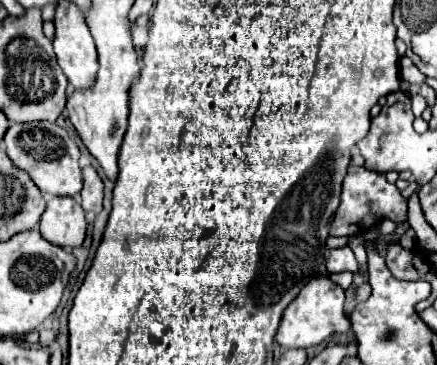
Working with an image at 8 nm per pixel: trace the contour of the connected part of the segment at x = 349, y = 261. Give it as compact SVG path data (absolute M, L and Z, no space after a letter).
M342 246L342 248L336 248L336 250L330 250L330 256L326 260L326 270L332 274L332 272L344 272L344 270L350 270L350 272L356 272L358 270L358 262L350 250L350 246Z

